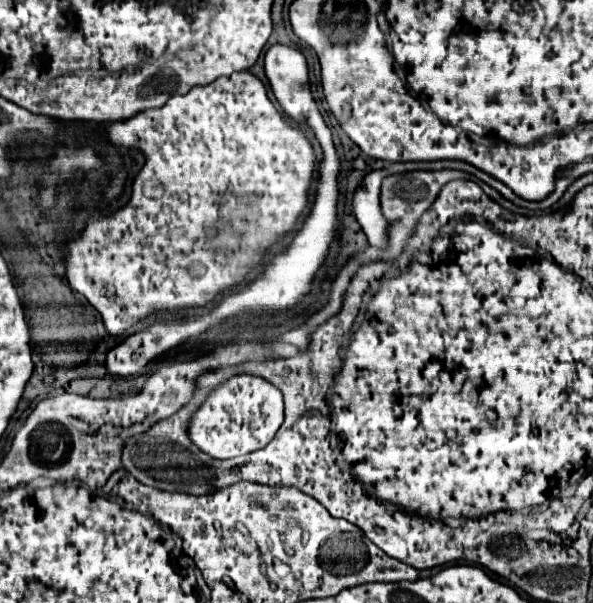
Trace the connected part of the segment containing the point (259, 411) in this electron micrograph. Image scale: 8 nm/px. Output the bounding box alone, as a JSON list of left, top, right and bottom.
[188,374,284,460]

